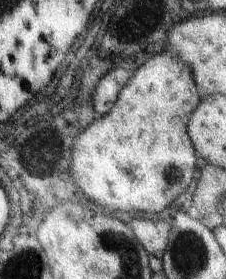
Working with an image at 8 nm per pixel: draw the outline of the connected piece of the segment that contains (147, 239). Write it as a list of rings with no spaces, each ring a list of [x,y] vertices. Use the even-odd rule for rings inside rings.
[[[130,219],[128,223],[136,235],[137,242],[148,255],[160,258],[167,246],[169,236],[168,220]]]

